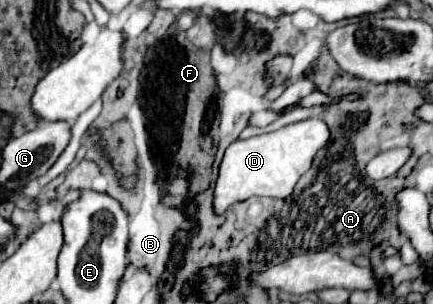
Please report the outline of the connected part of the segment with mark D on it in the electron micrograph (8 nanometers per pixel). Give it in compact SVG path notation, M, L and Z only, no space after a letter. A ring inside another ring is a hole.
M322 119L296 121L272 133L264 133L244 141L234 141L224 151L224 157L218 167L218 179L214 187L216 215L222 215L234 203L242 203L250 197L288 199L294 193L298 179L312 167L316 153L328 143L330 131Z

